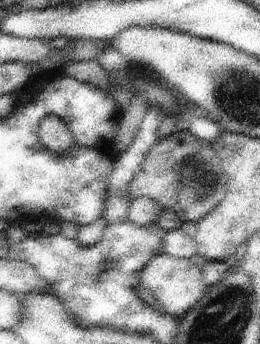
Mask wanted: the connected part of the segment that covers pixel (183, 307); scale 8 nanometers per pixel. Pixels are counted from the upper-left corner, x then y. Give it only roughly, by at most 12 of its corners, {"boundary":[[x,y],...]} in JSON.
{"boundary":[[157,255],[139,285],[179,319],[209,289],[190,258]]}

